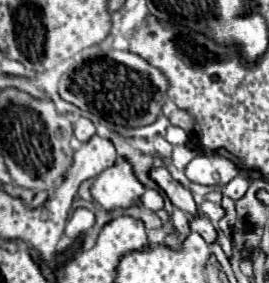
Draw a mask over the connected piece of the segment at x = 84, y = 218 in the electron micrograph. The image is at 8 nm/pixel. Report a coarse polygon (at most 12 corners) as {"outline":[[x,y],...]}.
{"outline":[[77,208],[66,224],[66,235],[78,237],[90,229],[96,215]]}

